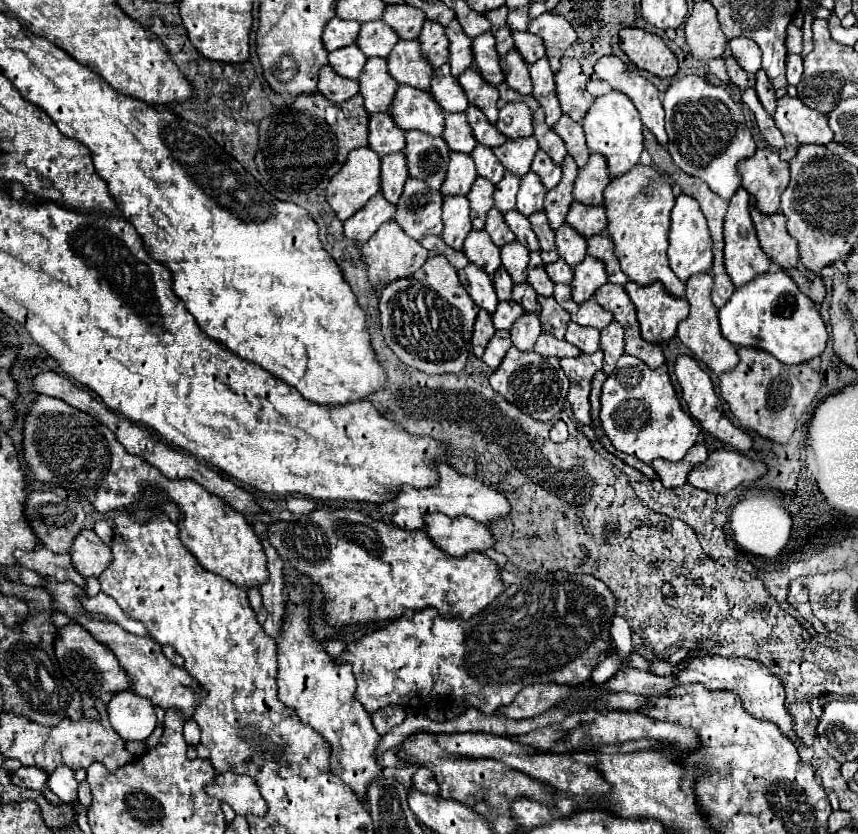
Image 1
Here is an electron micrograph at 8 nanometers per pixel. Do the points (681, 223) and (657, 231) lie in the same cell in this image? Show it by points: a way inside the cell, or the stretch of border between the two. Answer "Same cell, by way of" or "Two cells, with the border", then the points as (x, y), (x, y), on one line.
Two cells, with the border (675, 197), (675, 204), (671, 211), (667, 257), (672, 272), (685, 283)

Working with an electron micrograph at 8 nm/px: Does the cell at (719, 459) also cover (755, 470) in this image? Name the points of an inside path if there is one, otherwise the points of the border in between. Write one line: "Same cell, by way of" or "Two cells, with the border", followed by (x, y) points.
Same cell, by way of (735, 469)

